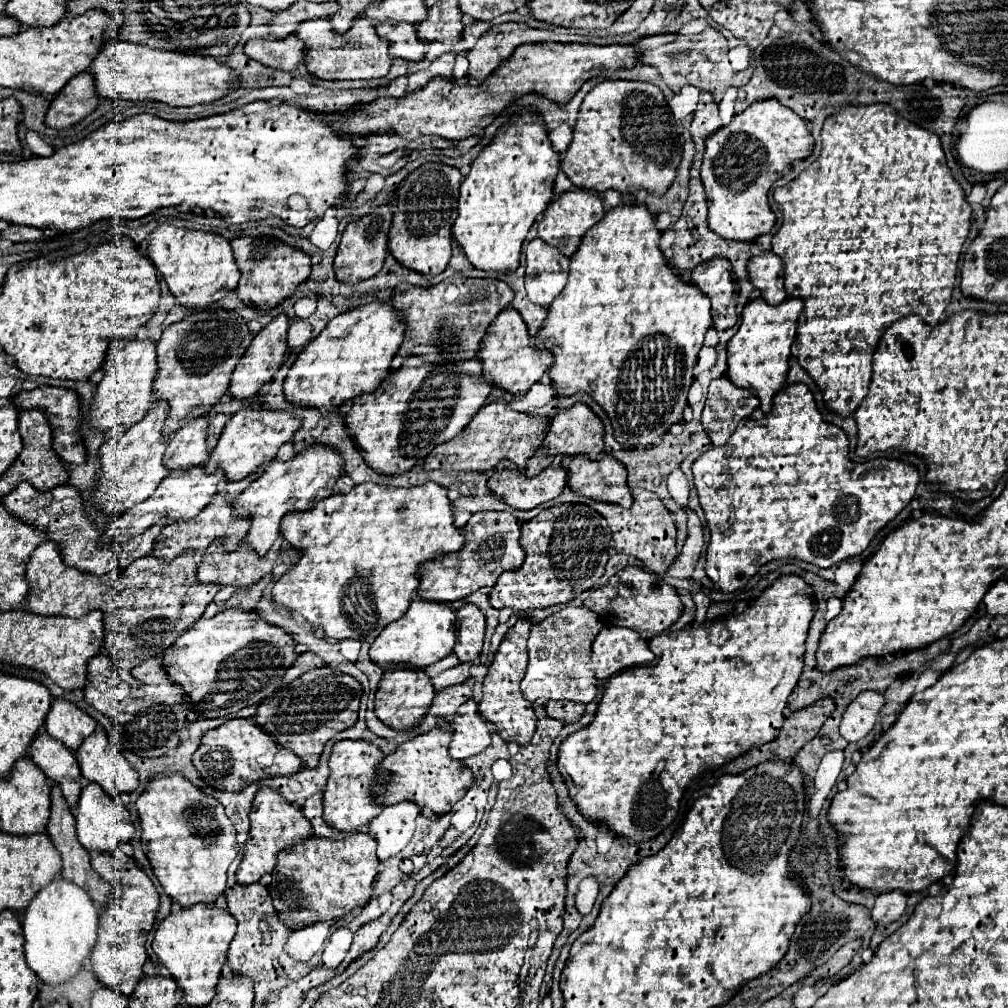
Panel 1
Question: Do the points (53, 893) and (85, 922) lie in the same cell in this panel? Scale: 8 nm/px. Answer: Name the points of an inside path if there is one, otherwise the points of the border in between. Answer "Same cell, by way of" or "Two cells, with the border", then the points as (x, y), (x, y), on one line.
Same cell, by way of (76, 923)

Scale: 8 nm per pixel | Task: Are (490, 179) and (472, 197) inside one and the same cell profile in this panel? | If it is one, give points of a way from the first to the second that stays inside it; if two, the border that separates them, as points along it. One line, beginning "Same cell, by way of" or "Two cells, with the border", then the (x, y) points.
Same cell, by way of (482, 189)

